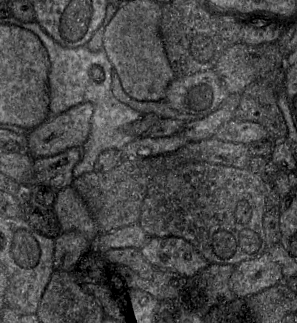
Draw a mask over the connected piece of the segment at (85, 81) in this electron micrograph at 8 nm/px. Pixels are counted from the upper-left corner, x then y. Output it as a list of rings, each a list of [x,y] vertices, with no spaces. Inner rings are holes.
[[[18,21],[18,26],[36,34],[44,45],[49,59],[48,95],[49,117],[59,115],[78,104],[90,102],[94,106],[91,118],[91,129],[82,147],[82,158],[74,166],[73,178],[94,171],[98,156],[105,150],[121,150],[126,144],[135,140],[136,136],[127,133],[127,126],[143,116],[143,114],[119,101],[112,92],[113,66],[103,49],[90,51],[86,45],[77,48],[66,48],[54,41],[36,21]],[[94,66],[104,71],[101,82],[91,77]]]

